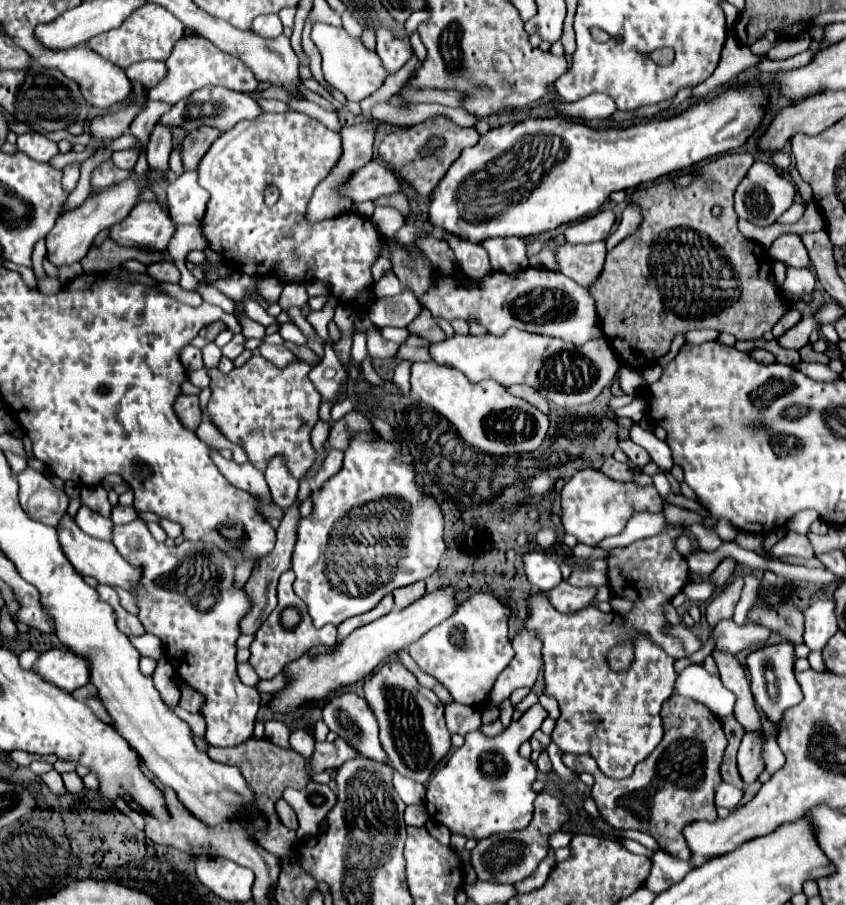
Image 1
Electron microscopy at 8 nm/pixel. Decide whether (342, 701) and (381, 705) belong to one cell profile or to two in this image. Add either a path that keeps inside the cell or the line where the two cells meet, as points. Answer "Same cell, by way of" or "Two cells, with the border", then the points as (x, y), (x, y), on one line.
Two cells, with the border (364, 697), (378, 721), (379, 741), (389, 758), (389, 763)

